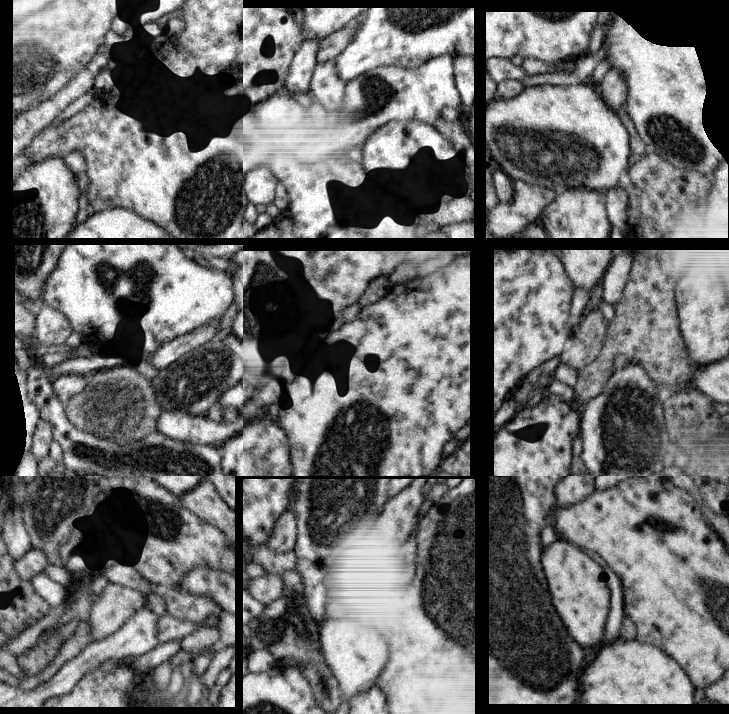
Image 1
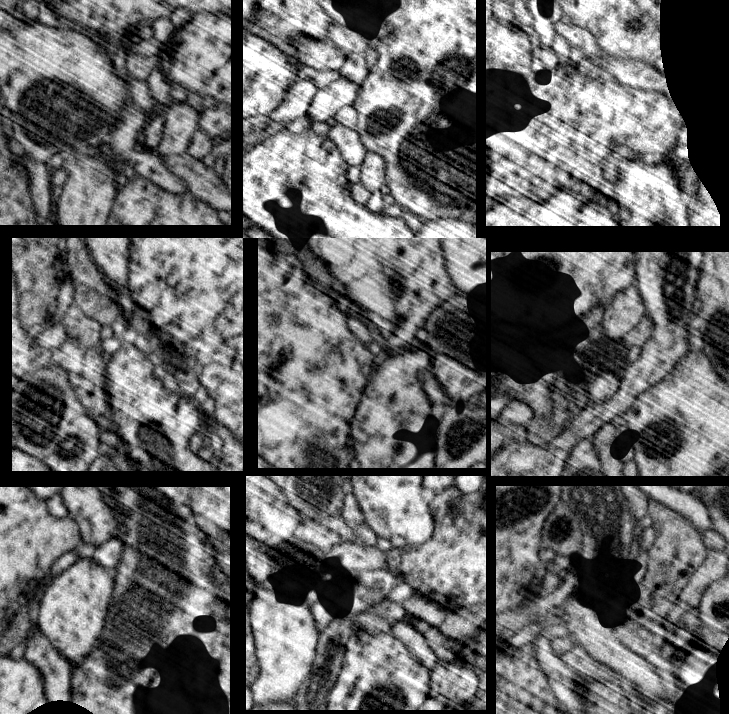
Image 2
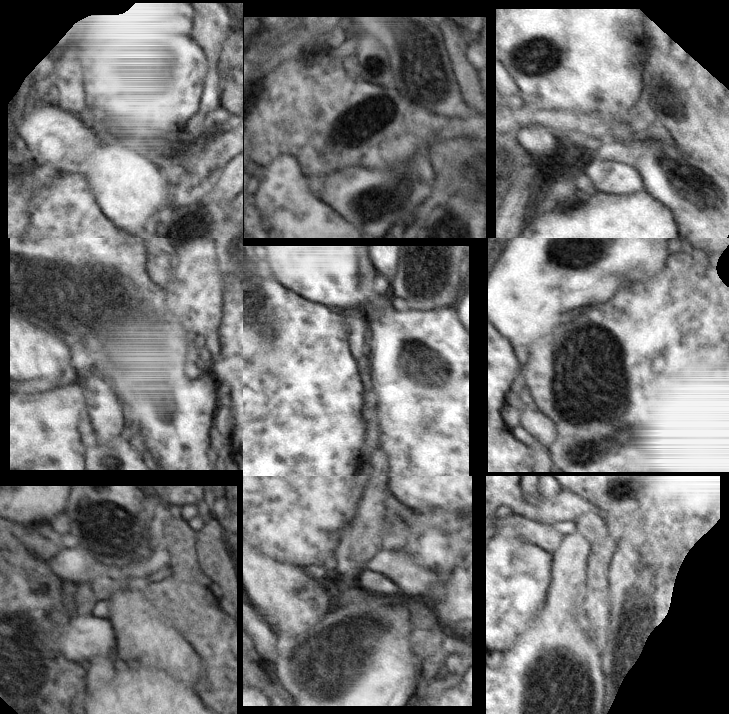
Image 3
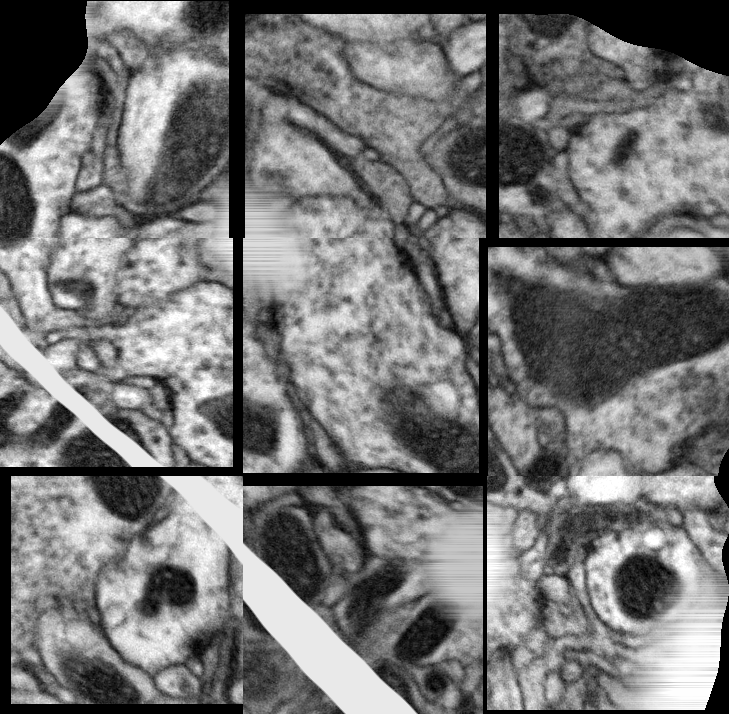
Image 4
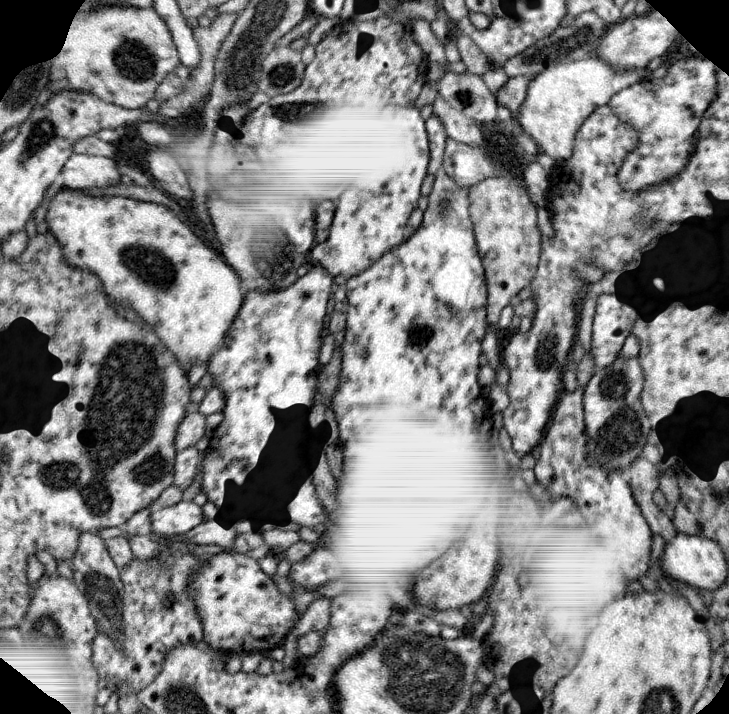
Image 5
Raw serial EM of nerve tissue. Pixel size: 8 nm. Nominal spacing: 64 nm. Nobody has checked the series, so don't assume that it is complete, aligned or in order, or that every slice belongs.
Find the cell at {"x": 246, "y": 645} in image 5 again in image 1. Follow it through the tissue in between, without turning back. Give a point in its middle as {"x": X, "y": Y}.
{"x": 384, "y": 94}

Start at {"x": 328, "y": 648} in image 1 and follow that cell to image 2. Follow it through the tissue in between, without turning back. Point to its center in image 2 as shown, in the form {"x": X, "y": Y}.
{"x": 285, "y": 632}

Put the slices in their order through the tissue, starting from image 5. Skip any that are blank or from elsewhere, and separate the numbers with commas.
5, 2, 3, 4, 1

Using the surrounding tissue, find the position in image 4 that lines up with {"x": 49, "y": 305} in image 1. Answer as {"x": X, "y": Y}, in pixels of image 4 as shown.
{"x": 154, "y": 678}

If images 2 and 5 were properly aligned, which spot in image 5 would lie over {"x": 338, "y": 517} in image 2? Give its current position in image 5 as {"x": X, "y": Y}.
{"x": 445, "y": 163}

